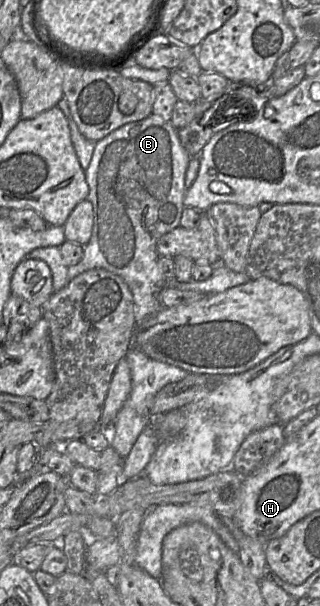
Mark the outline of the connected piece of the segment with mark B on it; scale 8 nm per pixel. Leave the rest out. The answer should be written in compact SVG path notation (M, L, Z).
M61 99L57 103L57 107L63 111L68 120L74 149L82 168L85 170L85 178L89 186L87 199L93 205L94 221L91 238L84 246L83 257L77 265L67 266L63 261L60 247L56 246L36 248L26 257L43 260L47 263L52 273L53 292L60 291L73 278L87 270L106 269L120 276L130 288L134 300L134 317L137 329L141 322L146 321L147 318L163 308L158 294L165 286L213 294L224 292L250 280L246 272L235 272L222 264L214 265L211 276L204 281L191 280L182 283L175 278L166 279L164 277L159 266L160 255L156 245L161 236L180 225L181 214L185 207L183 203L186 193L185 175L191 159L180 142L178 130L170 121L152 113L145 119L124 124L97 142L87 139L81 134L71 116L66 99Z

